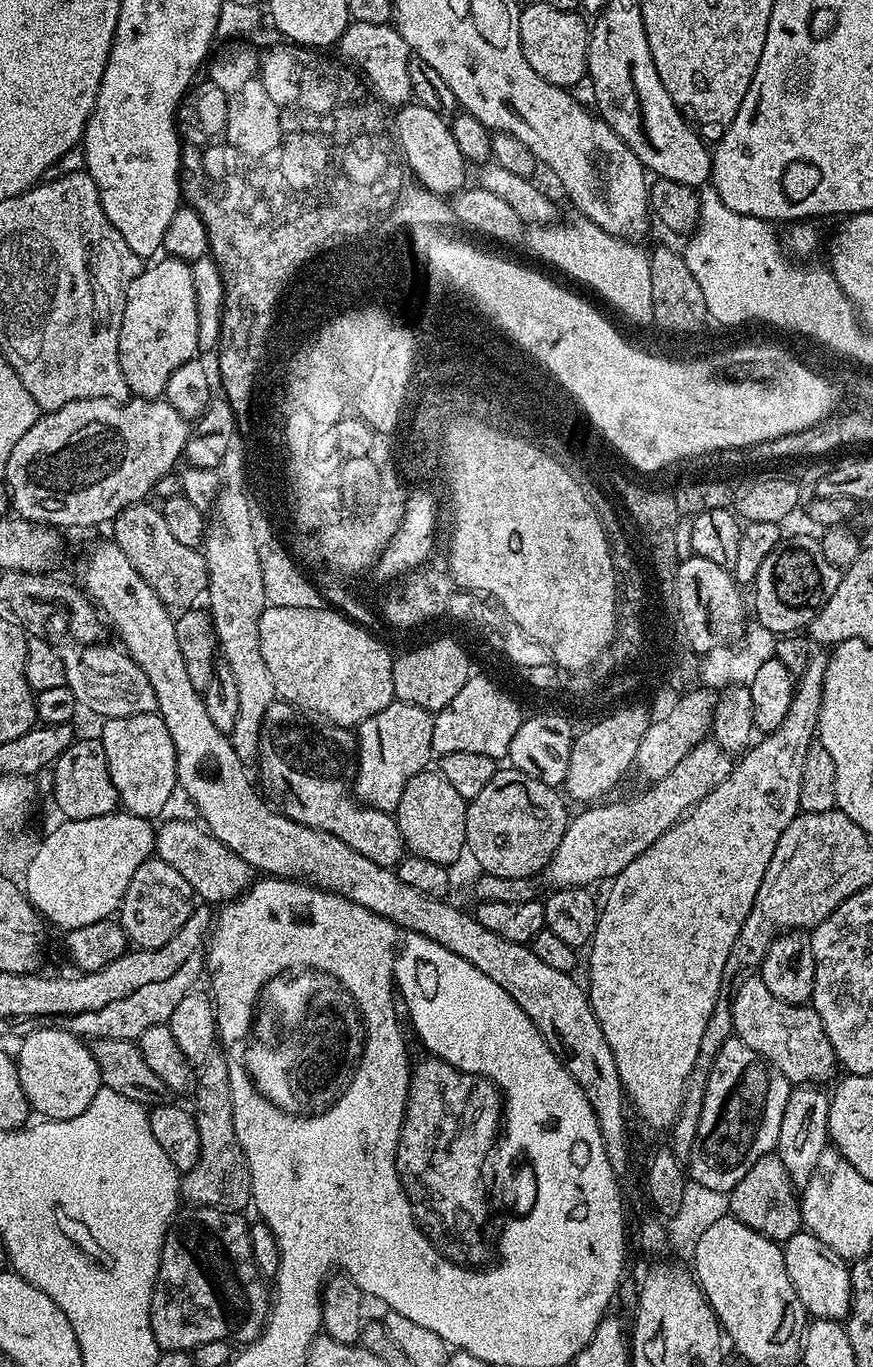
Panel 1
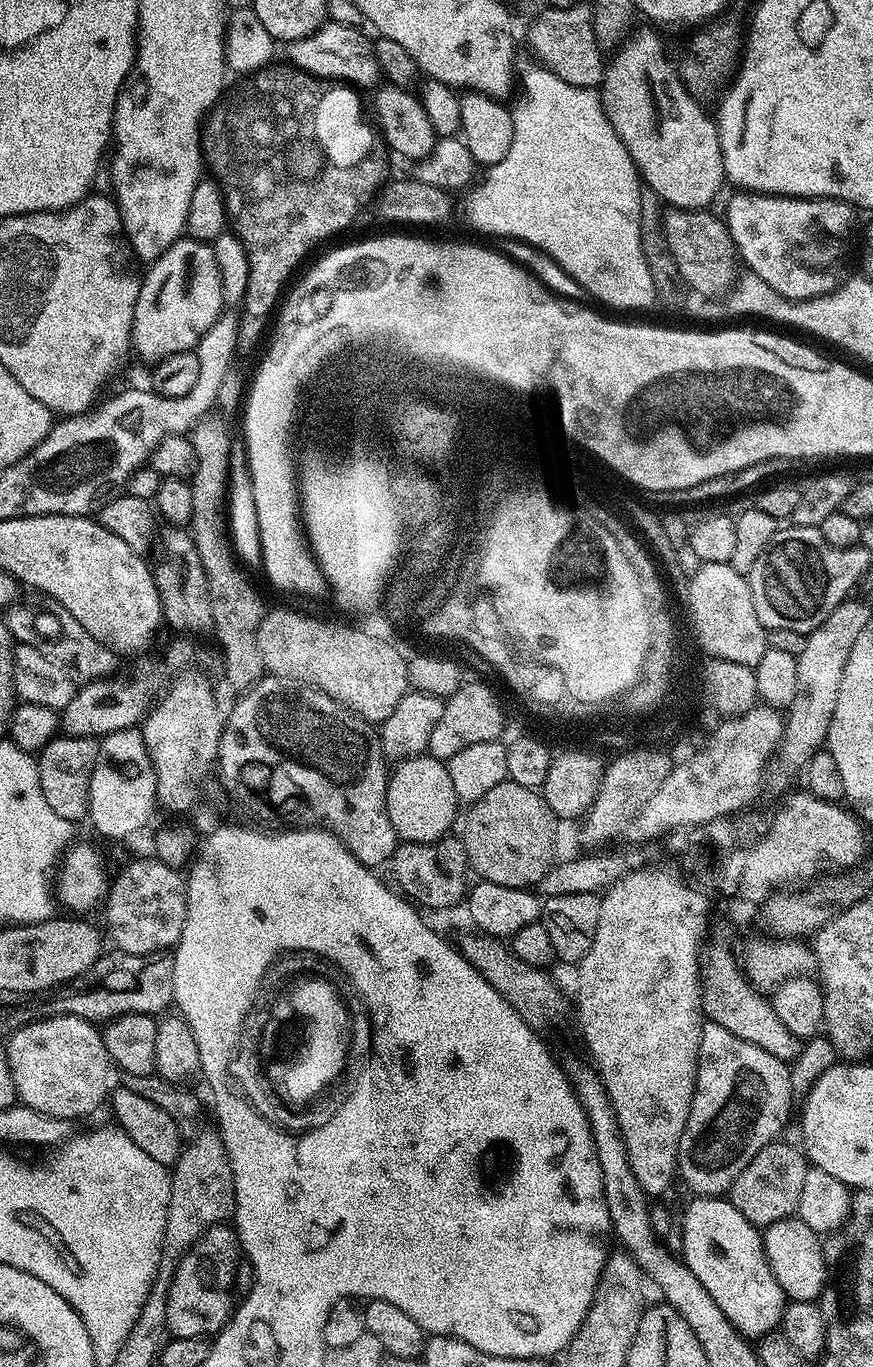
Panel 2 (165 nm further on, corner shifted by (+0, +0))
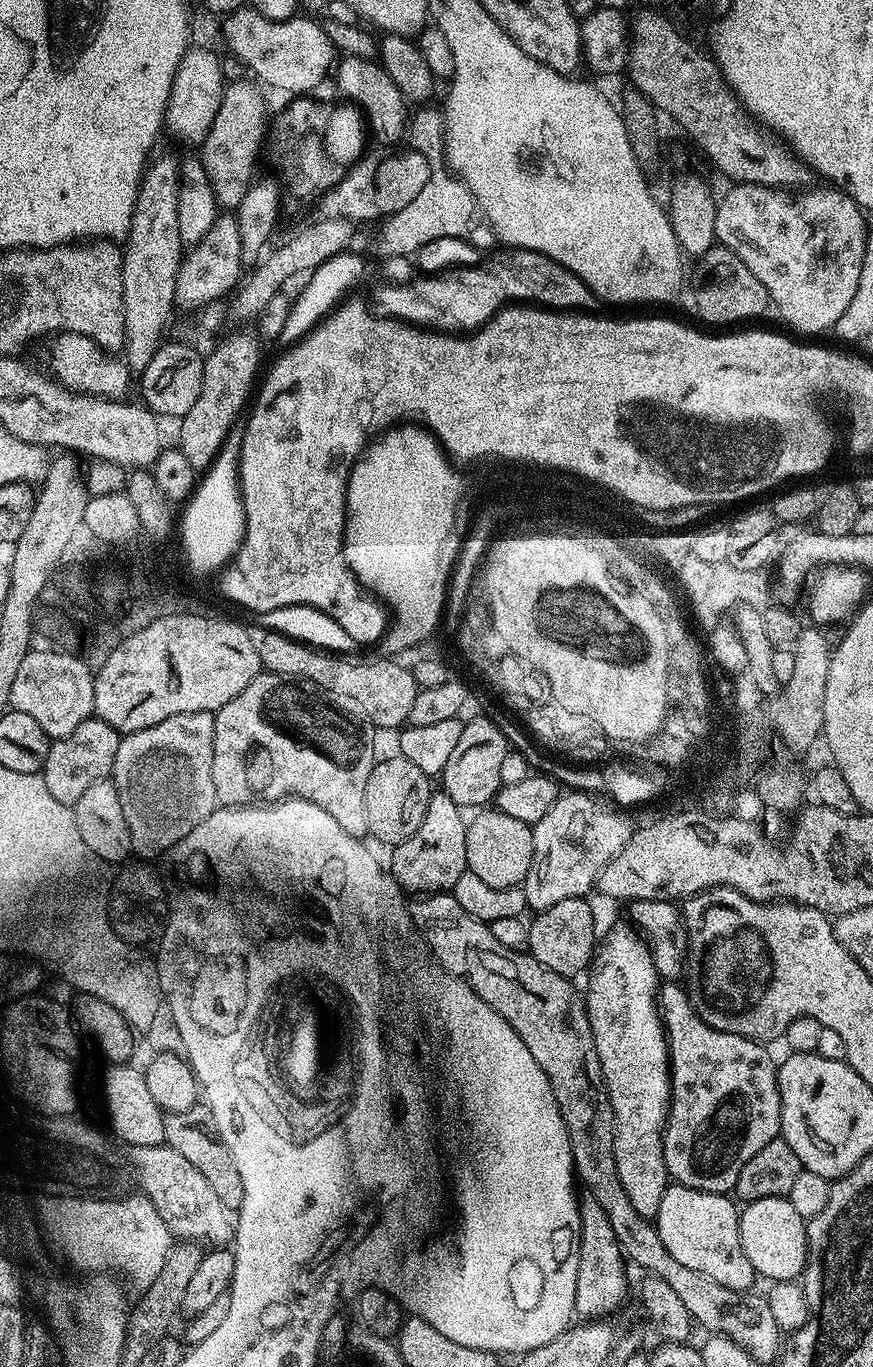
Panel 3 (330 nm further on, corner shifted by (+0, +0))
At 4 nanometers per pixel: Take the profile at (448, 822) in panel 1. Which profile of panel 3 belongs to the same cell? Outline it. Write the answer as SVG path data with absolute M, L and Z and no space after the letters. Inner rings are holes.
M393 754L389 760L377 759L374 770L370 774L370 782L366 782L366 824L380 840L389 840L395 846L400 841L410 838L418 826L422 826L422 818L426 818L426 808L430 806L430 798L434 791L433 781L414 762L402 755Z

